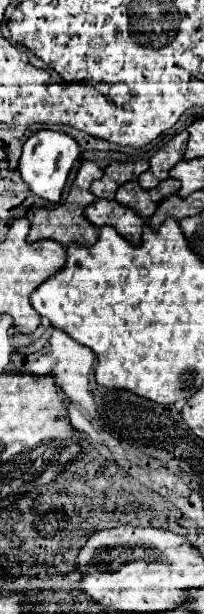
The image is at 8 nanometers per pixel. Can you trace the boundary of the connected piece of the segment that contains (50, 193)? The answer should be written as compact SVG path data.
M39 131L25 141L23 155L19 159L17 169L31 193L35 193L37 197L43 197L51 203L57 203L61 197L61 191L63 191L63 185L67 181L69 169L77 157L79 157L79 145L73 137L59 133L59 131Z

